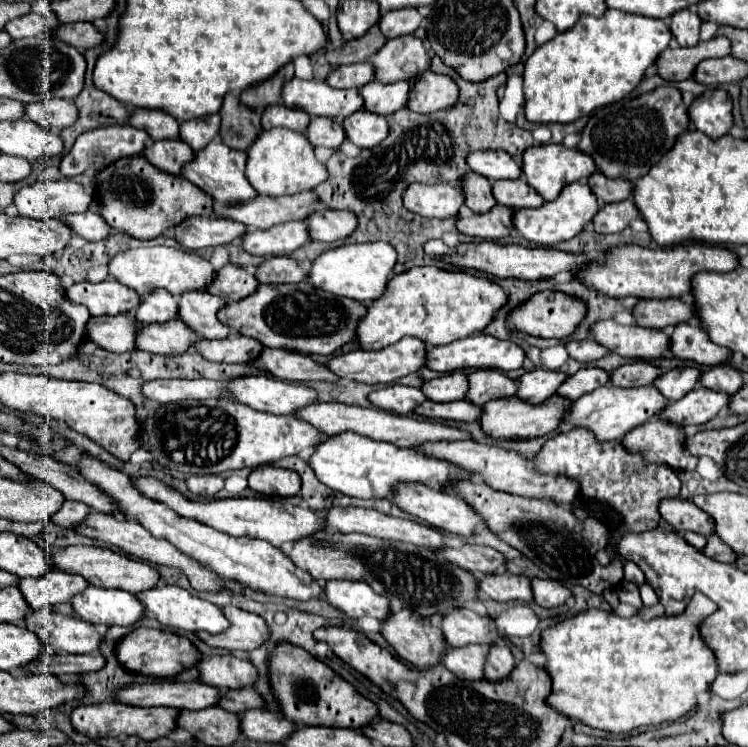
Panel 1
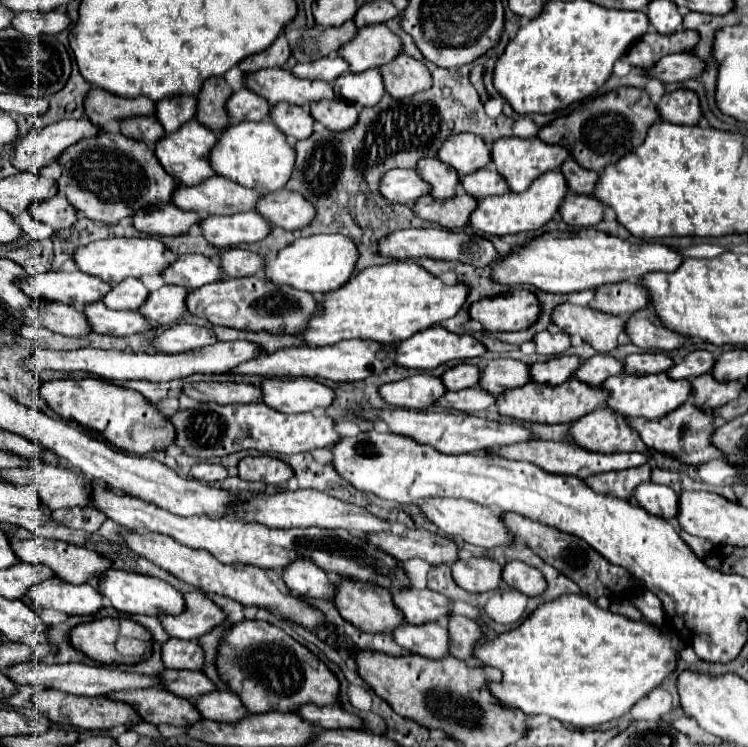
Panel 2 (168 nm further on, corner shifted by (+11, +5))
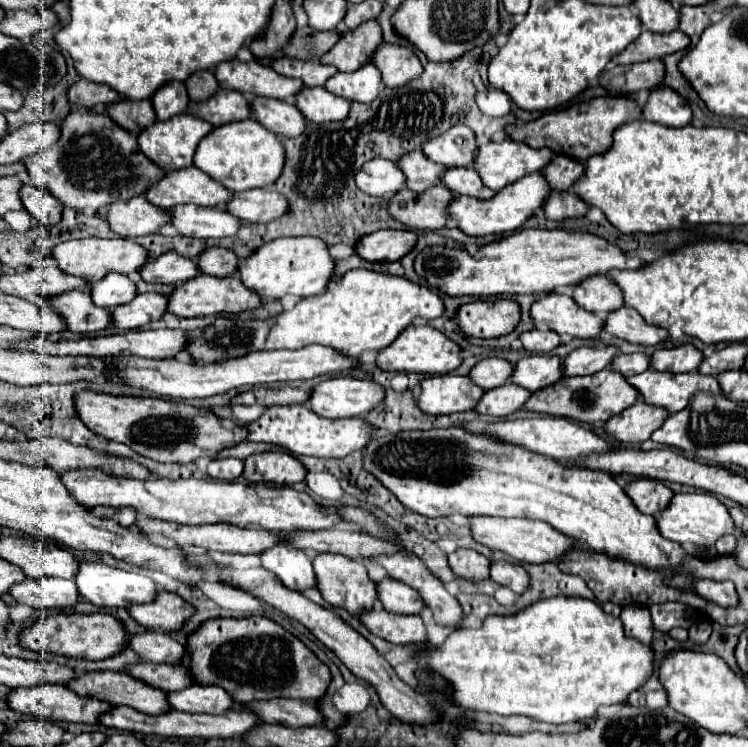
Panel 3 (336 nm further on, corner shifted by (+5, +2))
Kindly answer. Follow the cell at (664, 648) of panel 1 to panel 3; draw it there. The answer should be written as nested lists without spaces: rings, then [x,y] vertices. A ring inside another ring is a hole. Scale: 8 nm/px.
[[[568,596],[538,600],[538,604],[516,616],[490,616],[480,628],[458,628],[450,632],[442,646],[432,652],[424,650],[422,656],[428,656],[430,670],[454,686],[454,704],[458,708],[502,716],[524,714],[552,724],[590,720],[596,718],[600,706],[624,704],[634,690],[648,682],[654,670],[654,650],[628,638],[620,618],[606,614],[594,600]]]

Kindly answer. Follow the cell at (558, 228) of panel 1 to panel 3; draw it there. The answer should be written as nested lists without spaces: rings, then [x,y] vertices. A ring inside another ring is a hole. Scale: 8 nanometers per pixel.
[[[536,172],[536,174],[524,176],[522,180],[502,188],[502,192],[498,192],[490,200],[480,200],[480,198],[472,198],[472,196],[458,196],[454,200],[454,204],[450,206],[450,218],[454,218],[458,222],[458,226],[462,228],[462,232],[466,232],[470,236],[508,234],[508,232],[522,228],[528,218],[532,218],[538,210],[542,210],[550,192],[552,192],[552,188],[550,188],[548,180],[544,178],[544,174]]]

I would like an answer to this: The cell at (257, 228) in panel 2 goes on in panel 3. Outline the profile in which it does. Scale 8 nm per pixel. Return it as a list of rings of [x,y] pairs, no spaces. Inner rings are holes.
[[[180,204],[172,208],[172,226],[190,238],[228,238],[236,236],[242,220],[224,208],[204,208],[196,204]]]

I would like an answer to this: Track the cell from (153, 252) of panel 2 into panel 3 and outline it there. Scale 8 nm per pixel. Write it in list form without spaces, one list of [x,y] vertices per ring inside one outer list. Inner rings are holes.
[[[86,238],[86,240],[62,242],[62,244],[54,246],[52,258],[58,262],[58,268],[62,268],[64,272],[68,272],[72,276],[84,278],[90,284],[102,280],[110,272],[118,272],[118,274],[124,274],[124,276],[138,274],[144,268],[144,264],[150,260],[148,250],[142,244],[138,244],[130,238],[110,238],[110,240]]]

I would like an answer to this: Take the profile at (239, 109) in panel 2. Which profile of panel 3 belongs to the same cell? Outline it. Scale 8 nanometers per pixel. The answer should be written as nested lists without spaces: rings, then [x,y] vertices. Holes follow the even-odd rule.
[[[218,90],[218,94],[206,102],[200,104],[190,102],[190,108],[194,110],[196,116],[204,118],[212,126],[248,120],[252,116],[252,102],[236,90]]]

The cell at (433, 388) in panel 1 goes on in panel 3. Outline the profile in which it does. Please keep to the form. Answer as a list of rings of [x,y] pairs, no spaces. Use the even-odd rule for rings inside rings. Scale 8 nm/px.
[[[484,358],[480,360],[472,370],[470,370],[470,380],[484,388],[484,390],[490,390],[490,388],[498,388],[502,384],[508,382],[510,374],[512,374],[512,364],[506,362],[506,360],[500,360],[500,358]]]

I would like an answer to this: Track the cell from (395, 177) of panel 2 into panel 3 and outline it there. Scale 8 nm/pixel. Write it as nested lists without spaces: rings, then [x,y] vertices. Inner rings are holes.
[[[370,160],[356,174],[356,184],[362,192],[378,198],[396,196],[406,186],[404,172],[390,160]]]

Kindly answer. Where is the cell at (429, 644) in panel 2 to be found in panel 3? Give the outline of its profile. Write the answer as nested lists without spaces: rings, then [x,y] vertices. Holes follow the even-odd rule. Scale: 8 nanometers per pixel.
[[[376,606],[358,616],[362,624],[376,636],[392,644],[428,644],[428,630],[420,616],[402,616]]]

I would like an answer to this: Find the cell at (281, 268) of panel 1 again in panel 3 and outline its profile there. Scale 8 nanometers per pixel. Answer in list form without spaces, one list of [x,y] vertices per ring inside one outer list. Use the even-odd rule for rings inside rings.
[[[208,248],[206,252],[200,254],[198,264],[204,274],[224,278],[224,276],[238,272],[240,258],[228,248]]]

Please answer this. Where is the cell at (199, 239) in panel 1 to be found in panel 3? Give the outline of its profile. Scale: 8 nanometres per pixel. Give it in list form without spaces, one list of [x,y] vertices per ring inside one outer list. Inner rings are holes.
[[[130,198],[128,202],[114,202],[108,212],[106,220],[114,232],[122,238],[138,238],[156,234],[164,224],[170,224],[170,212],[166,208],[154,208],[146,198]]]

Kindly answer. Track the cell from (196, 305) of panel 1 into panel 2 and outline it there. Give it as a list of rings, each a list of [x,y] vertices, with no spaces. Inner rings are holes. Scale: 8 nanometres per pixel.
[[[162,285],[148,295],[148,301],[144,301],[138,313],[158,327],[172,327],[186,313],[186,295],[188,289],[180,289],[178,285]]]

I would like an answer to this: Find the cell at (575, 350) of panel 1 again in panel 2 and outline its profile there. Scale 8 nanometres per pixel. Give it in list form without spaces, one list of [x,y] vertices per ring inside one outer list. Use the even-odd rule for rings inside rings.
[[[540,331],[534,335],[534,345],[540,355],[560,355],[570,347],[570,337],[566,333]]]

